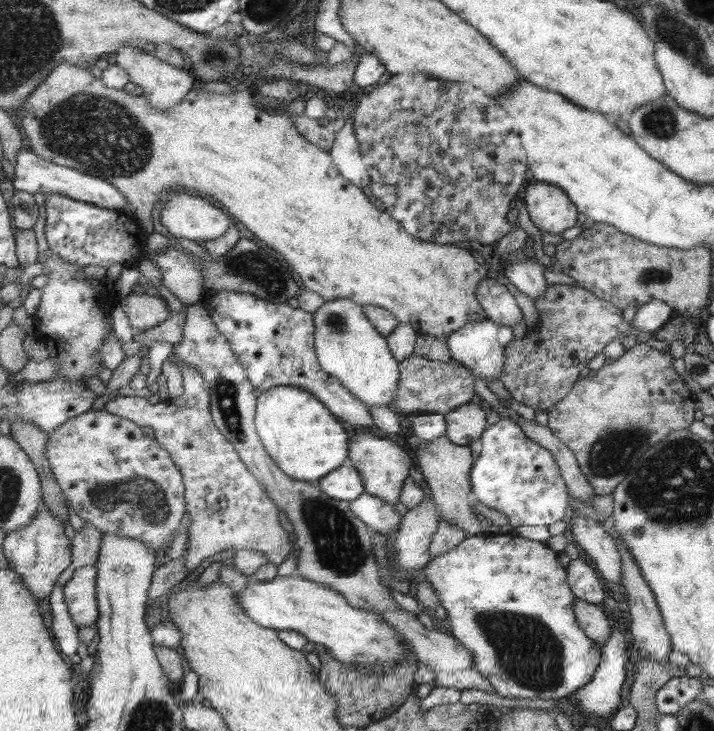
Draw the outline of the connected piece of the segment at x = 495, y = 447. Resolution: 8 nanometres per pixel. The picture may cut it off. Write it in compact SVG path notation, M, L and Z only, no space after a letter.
M507 417L487 425L481 442L482 450L470 472L471 486L480 504L506 514L514 527L550 526L566 520L570 500L567 483L562 480L563 473L547 447L532 442L530 436L524 436L521 426Z

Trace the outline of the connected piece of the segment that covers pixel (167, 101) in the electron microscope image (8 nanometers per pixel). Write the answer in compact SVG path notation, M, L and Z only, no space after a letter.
M125 46L122 49L118 49L115 53L115 64L127 71L131 82L142 88L141 97L146 98L151 106L156 107L156 110L168 110L168 108L176 106L188 94L190 89L196 88L199 84L199 81L186 68L180 69L172 66L138 47Z

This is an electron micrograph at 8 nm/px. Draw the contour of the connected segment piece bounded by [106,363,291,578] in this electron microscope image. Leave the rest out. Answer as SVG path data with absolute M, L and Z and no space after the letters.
M180 363L179 367L184 380L184 393L179 398L163 399L151 404L146 397L116 396L107 400L106 409L112 411L112 414L120 415L120 418L131 419L140 426L150 426L154 430L154 436L169 451L183 475L183 482L187 485L187 515L190 520L184 553L185 565L189 570L188 578L199 573L200 564L208 564L214 554L230 548L237 551L258 551L264 553L270 563L276 566L282 564L290 556L288 550L291 540L288 540L288 532L280 526L282 515L278 506L275 505L274 499L258 486L256 478L246 470L246 466L242 466L238 454L230 444L231 441L215 425L211 417L211 393L207 380L191 364Z

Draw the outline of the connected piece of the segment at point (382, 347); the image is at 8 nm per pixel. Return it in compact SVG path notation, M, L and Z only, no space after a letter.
M339 298L325 301L314 314L315 350L319 365L327 374L339 380L356 398L368 406L384 405L393 410L395 394L400 384L400 362L391 353L387 337L371 322L366 311L359 303L350 299Z

